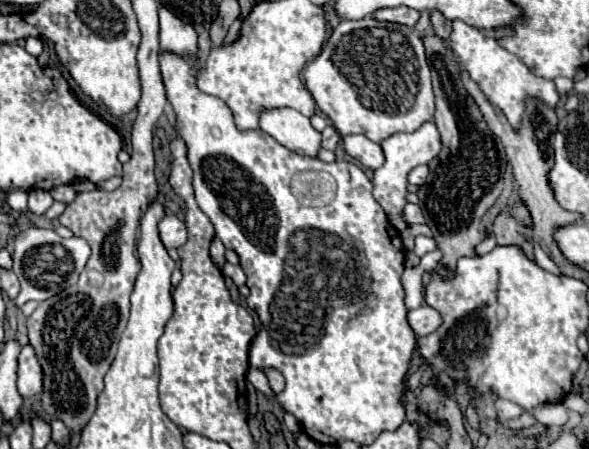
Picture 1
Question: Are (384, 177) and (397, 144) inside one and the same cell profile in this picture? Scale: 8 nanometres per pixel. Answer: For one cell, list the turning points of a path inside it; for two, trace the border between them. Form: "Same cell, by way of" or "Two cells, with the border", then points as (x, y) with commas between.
Same cell, by way of (392, 160)

